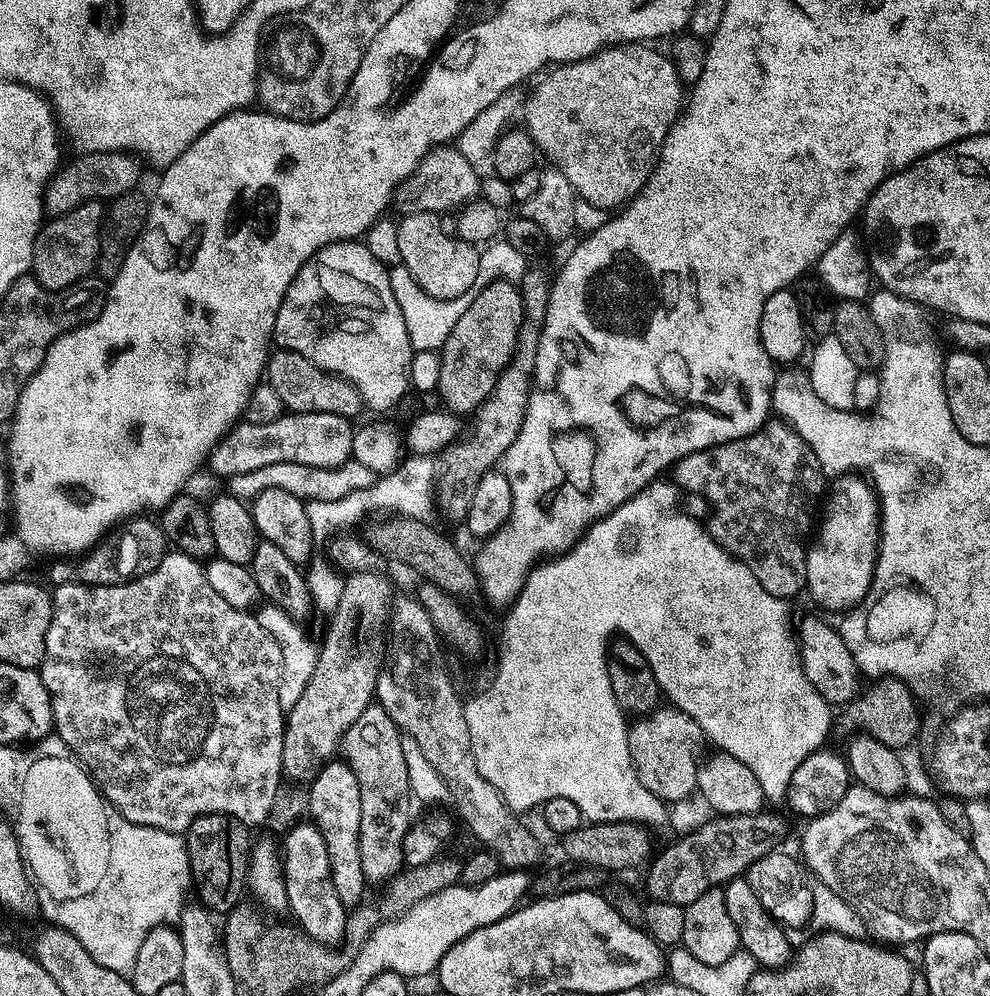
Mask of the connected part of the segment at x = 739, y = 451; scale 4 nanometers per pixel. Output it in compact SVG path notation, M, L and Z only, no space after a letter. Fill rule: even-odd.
M765 423L764 427L746 438L718 444L715 448L704 448L682 458L674 465L674 480L681 489L704 495L708 499L714 511L710 520L713 540L717 540L731 556L743 562L750 574L754 574L754 578L758 578L758 582L762 582L770 594L793 598L800 591L803 593L808 583L806 558L814 521L817 519L816 507L819 504L821 507L826 492L826 477L806 441L786 423L772 423Z

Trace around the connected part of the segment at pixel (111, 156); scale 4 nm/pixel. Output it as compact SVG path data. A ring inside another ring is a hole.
M89 152L80 154L77 160L72 160L53 177L52 182L44 191L44 206L49 217L60 216L64 212L74 210L91 200L111 202L118 199L122 194L137 191L136 179L140 176L139 159L131 152Z

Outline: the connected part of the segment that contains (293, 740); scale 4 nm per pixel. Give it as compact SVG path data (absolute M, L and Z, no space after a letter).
M355 572L347 577L344 589L336 600L336 613L328 626L328 634L324 644L319 647L316 655L314 674L310 674L310 682L302 690L302 698L294 702L292 708L287 709L284 722L284 737L282 738L282 766L283 775L292 780L312 781L324 767L326 761L339 749L344 735L362 718L362 710L366 710L373 703L376 695L376 678L380 658L385 657L386 644L380 639L385 639L386 625L390 620L390 609L394 604L394 591L375 572Z

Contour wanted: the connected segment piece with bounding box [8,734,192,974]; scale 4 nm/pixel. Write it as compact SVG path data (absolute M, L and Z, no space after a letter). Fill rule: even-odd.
M49 734L44 739L35 741L31 746L14 746L12 751L8 752L8 756L12 756L12 760L16 760L16 768L12 768L12 772L16 772L16 780L24 780L24 804L20 804L20 812L14 816L14 825L18 842L21 844L21 854L27 864L28 875L35 887L39 911L44 911L44 916L48 919L45 921L74 934L74 938L78 938L78 942L82 942L82 946L86 946L86 950L90 954L90 958L94 958L94 962L106 966L106 970L130 974L134 970L134 958L138 958L138 950L142 946L146 934L150 934L150 930L159 928L161 925L168 926L179 921L180 912L186 907L184 891L187 888L189 891L192 871L188 861L188 845L185 837L161 828L138 826L134 822L122 818L122 814L118 814L118 810L114 810L114 806L104 798L99 788L96 787L95 780L88 775L84 765L72 755L66 742L62 742L55 734Z

